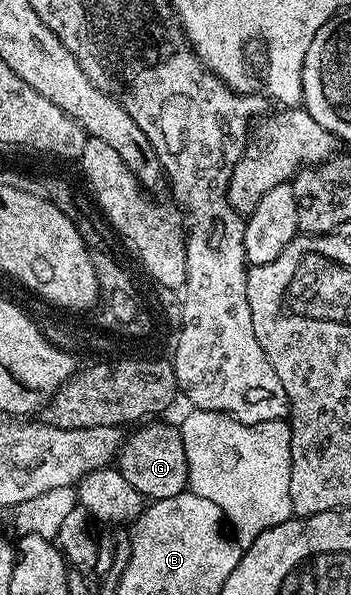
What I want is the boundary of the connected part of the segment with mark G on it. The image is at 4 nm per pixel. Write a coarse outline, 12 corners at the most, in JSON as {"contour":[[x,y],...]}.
{"contour":[[180,426],[128,432],[115,466],[146,500],[187,490]]}

